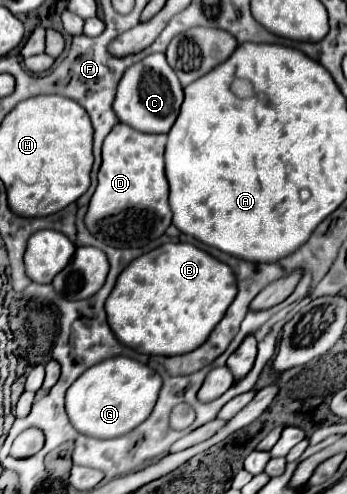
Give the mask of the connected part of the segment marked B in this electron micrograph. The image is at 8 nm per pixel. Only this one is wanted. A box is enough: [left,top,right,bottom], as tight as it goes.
[107,243,237,355]

